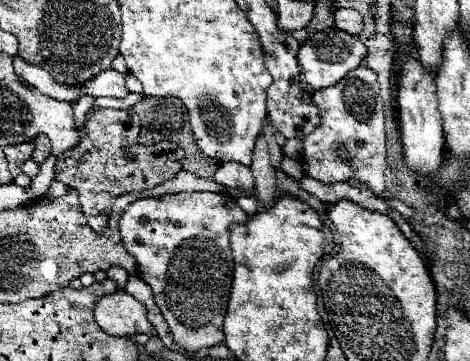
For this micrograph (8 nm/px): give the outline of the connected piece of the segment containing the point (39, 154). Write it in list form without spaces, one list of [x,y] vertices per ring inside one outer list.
[[[35,137],[33,143],[35,143],[35,151],[33,151],[31,157],[33,157],[37,163],[43,163],[43,161],[49,157],[49,153],[51,153],[49,139],[47,139],[47,137]]]

